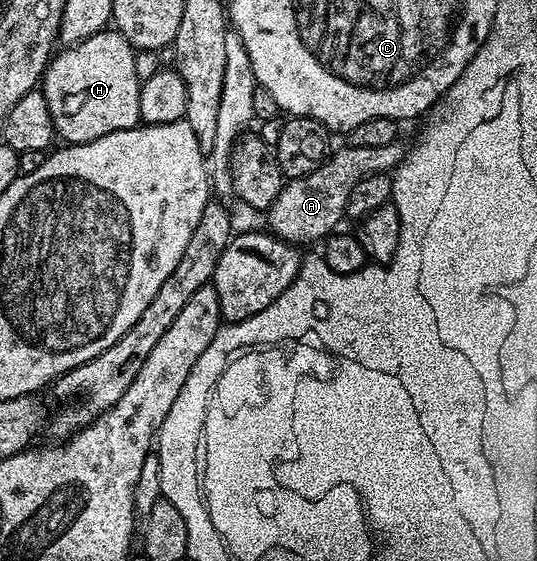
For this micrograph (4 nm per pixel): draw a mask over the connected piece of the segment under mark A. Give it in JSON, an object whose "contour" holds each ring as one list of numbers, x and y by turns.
{"contour":[[398,141,392,145,380,145,377,149,360,149,345,145,339,147,338,152,335,150,312,173,283,182,278,200,270,206,268,227,285,243,317,244,325,240,326,236,337,228,334,226,340,221,343,222,348,205,348,193,356,189,356,181,360,181,366,175,393,172,404,158,404,147,401,147,401,142]]}

